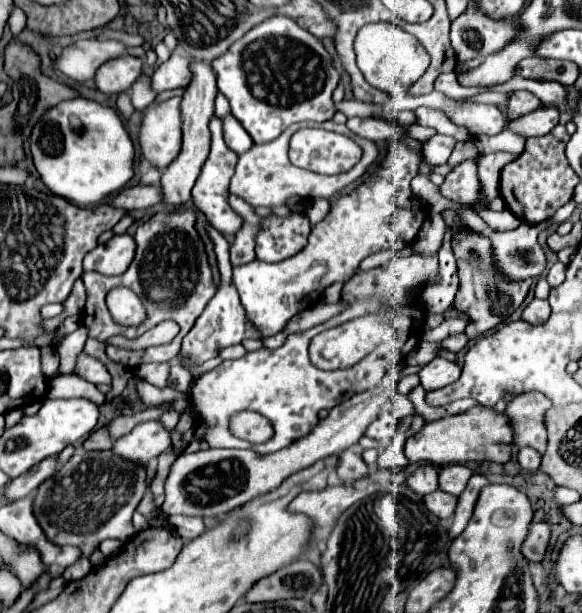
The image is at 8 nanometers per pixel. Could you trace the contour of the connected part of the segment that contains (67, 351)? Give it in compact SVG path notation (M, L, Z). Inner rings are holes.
M80 325L74 333L70 333L60 345L58 345L58 355L60 355L60 369L58 375L72 375L76 371L76 357L82 351L86 343L86 327Z

